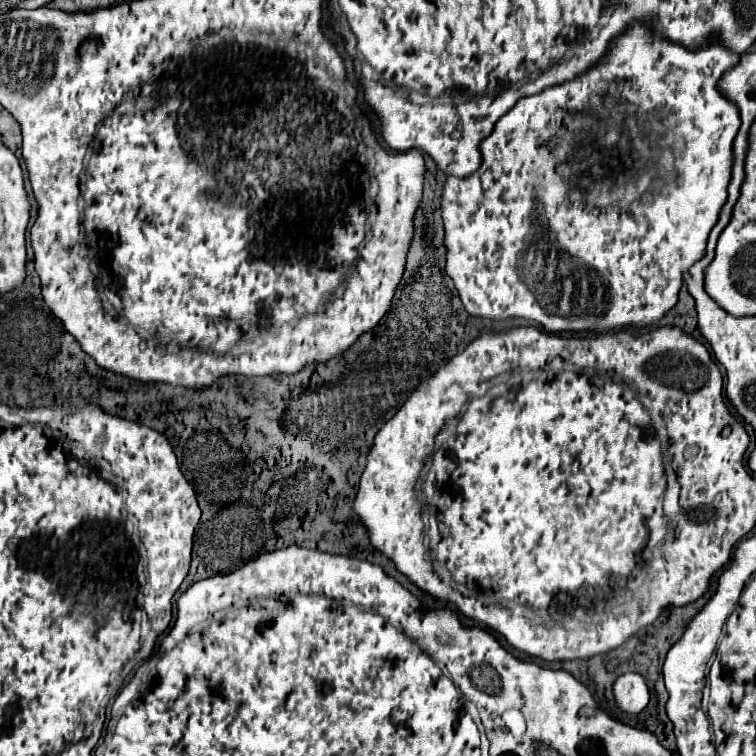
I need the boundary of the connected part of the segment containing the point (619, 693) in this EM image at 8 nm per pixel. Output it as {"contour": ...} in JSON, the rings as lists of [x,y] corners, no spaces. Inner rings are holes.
{"contour":[[[626,673],[618,677],[618,681],[614,683],[614,697],[622,711],[632,715],[640,713],[650,701],[646,679],[640,673]]]}

